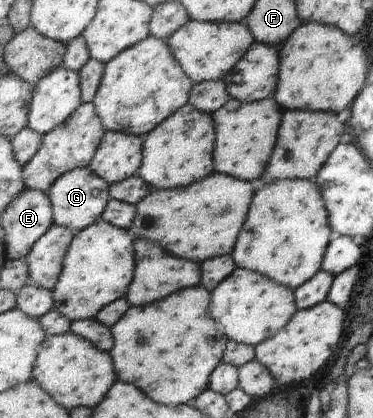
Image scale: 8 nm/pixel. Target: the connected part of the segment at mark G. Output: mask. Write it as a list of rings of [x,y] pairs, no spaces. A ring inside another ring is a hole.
[[[90,167],[65,173],[55,181],[48,192],[54,206],[54,223],[71,228],[75,232],[97,224],[110,203],[110,186],[110,182],[99,177]]]

